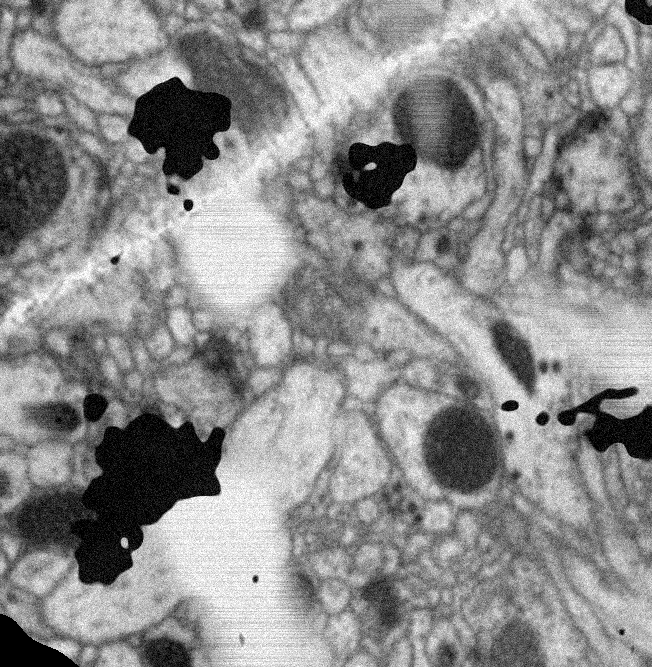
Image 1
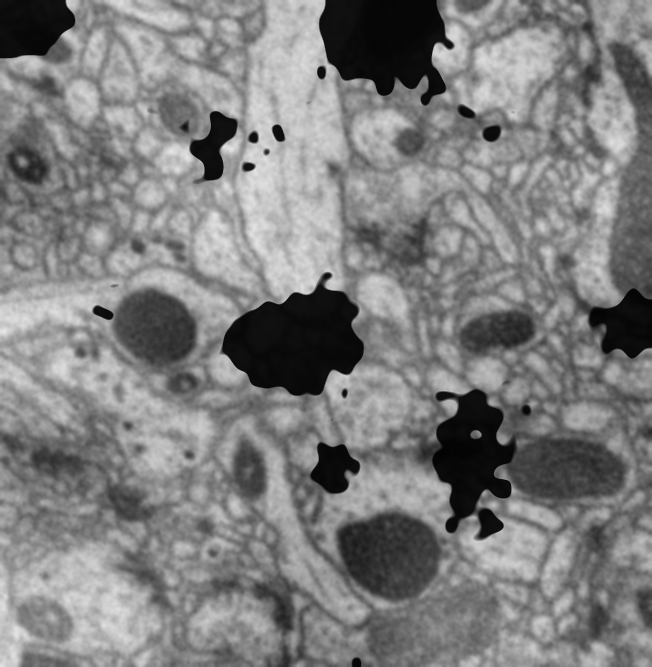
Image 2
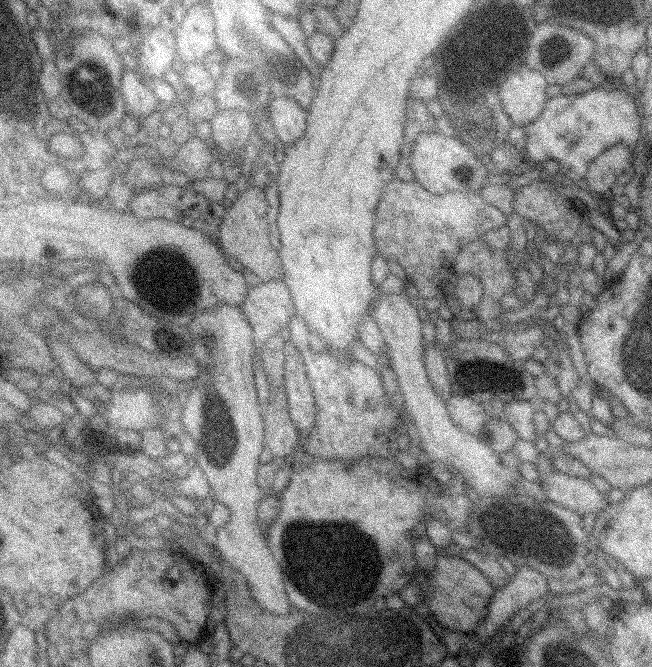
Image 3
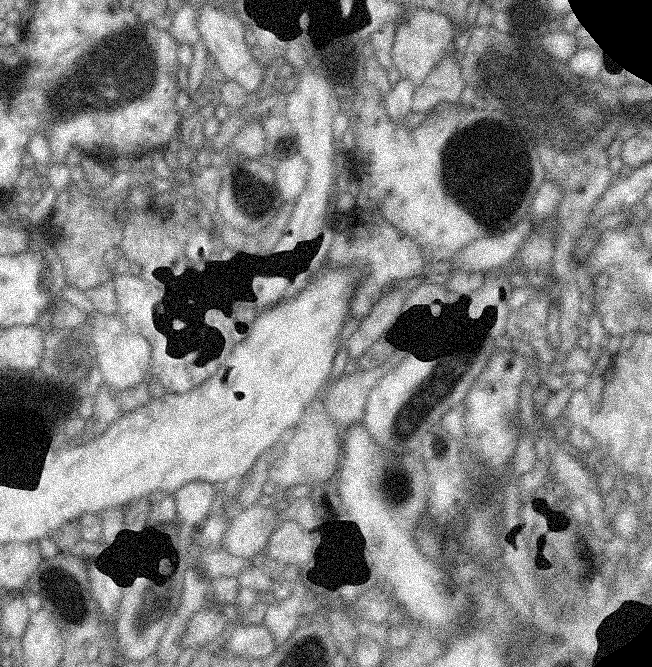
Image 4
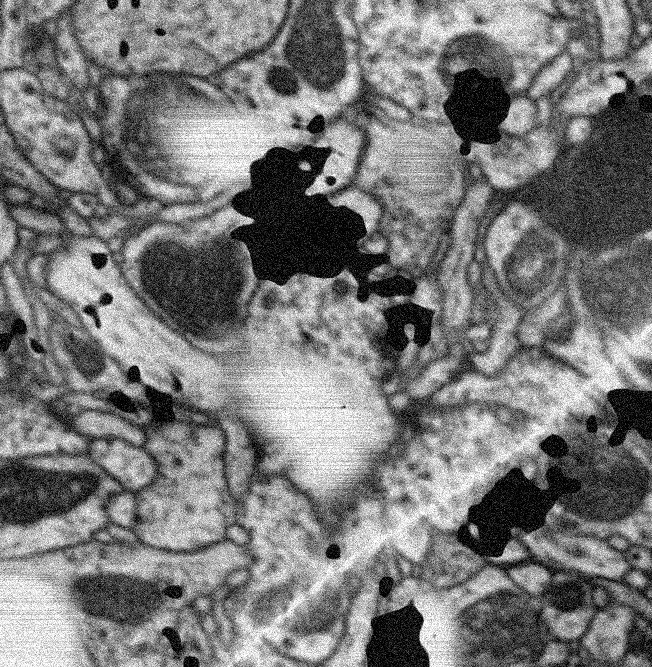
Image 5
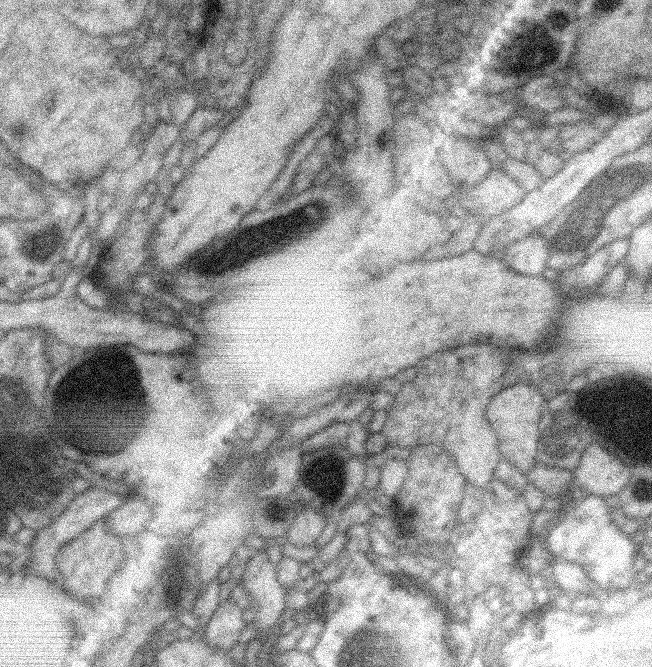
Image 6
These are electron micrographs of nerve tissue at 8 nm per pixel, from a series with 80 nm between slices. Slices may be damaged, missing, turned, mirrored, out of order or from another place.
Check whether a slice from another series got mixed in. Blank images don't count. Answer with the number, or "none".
5

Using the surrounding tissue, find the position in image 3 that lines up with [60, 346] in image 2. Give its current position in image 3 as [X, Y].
[66, 274]

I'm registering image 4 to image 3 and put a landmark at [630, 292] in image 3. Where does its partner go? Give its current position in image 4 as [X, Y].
[89, 139]

